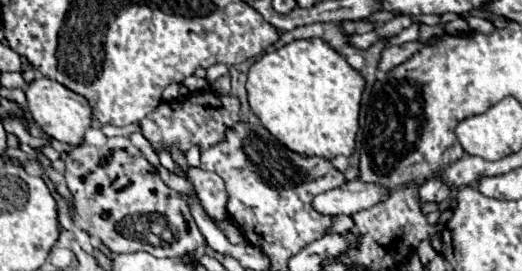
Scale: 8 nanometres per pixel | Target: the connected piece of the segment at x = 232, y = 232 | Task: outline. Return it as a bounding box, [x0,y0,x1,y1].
[212,219,244,243]

